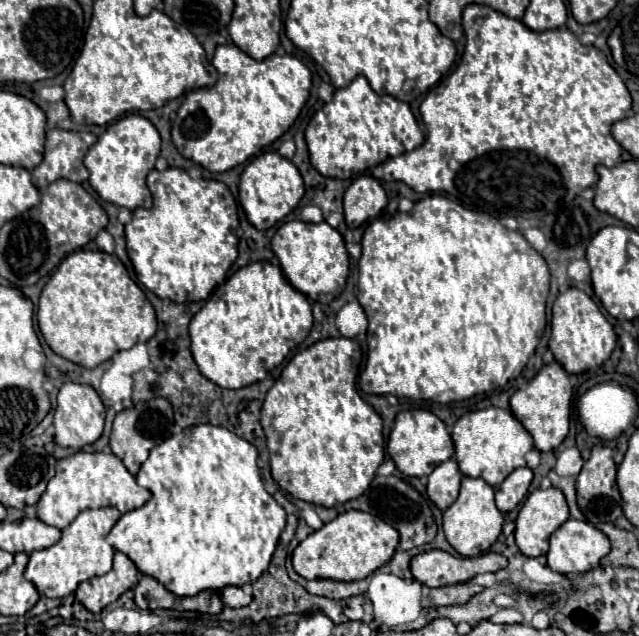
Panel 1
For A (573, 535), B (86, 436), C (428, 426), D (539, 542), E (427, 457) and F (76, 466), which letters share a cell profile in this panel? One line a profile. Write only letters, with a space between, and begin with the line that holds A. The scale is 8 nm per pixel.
A
B
C E
D
F

